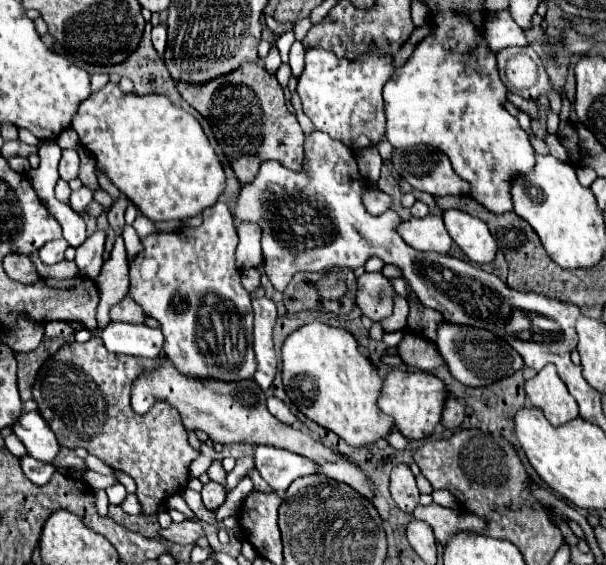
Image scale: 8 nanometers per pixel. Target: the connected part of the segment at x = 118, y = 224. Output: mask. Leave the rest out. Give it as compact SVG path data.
M120 196L118 200L114 200L114 204L108 210L108 222L110 222L114 234L120 234L124 228L124 210L128 204L130 204L130 200L126 196Z

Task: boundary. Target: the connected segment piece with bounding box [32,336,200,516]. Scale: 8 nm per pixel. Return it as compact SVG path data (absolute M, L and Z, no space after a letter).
M92 336L84 344L78 344L78 342L64 344L50 360L46 360L46 364L38 372L32 394L40 406L42 418L48 422L48 426L52 428L52 432L56 434L62 446L68 446L68 448L82 446L90 454L98 456L102 462L112 466L114 470L126 472L128 476L134 478L138 486L136 496L140 500L142 514L150 516L150 514L156 514L156 510L170 496L186 488L190 478L188 466L192 464L192 460L200 456L200 452L188 444L182 418L176 412L176 408L172 408L170 404L158 404L156 408L152 408L152 412L142 416L130 408L130 384L132 384L132 378L136 378L136 372L140 372L142 364L154 364L154 360L108 352L102 340L98 336Z

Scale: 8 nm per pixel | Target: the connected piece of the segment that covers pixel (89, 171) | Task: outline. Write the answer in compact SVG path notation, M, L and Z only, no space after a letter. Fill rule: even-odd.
M84 146L78 148L78 156L80 156L80 162L82 162L82 166L80 166L80 176L78 176L78 178L82 180L84 186L88 186L90 190L94 190L94 188L98 186L98 180L96 180L96 176L94 176L96 160L94 160L94 156L92 156Z

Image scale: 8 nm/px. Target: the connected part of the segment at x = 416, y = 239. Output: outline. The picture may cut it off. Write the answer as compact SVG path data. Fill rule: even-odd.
M442 216L410 218L400 224L400 236L416 250L448 254L452 248L452 238L442 222Z

